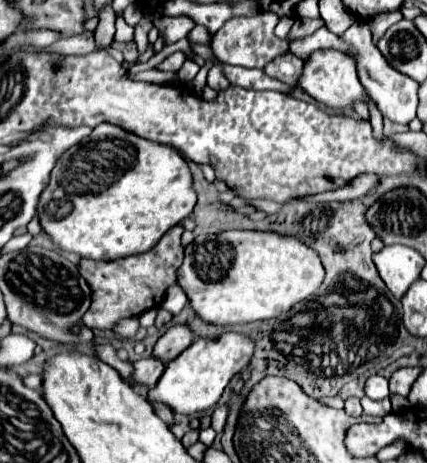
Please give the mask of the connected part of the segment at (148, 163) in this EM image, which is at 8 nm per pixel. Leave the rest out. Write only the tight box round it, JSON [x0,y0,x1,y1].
[37,124,195,262]

